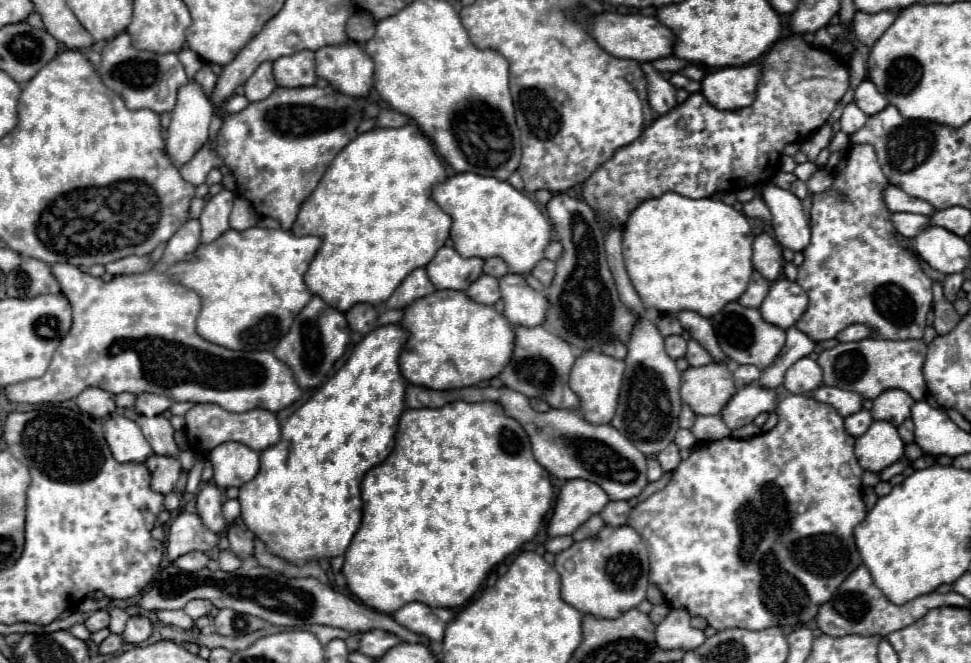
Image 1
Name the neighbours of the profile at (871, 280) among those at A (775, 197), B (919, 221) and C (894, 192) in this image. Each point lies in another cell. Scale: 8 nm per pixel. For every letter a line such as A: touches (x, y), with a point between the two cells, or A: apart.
A: touches (810, 229)
B: touches (893, 224)
C: touches (885, 202)

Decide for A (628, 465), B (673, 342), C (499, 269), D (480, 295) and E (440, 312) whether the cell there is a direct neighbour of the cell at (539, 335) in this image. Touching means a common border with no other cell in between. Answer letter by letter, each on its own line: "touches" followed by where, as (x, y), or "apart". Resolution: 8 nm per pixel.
A: touches (515, 390)
B: apart
C: apart
D: apart
E: touches (512, 353)

